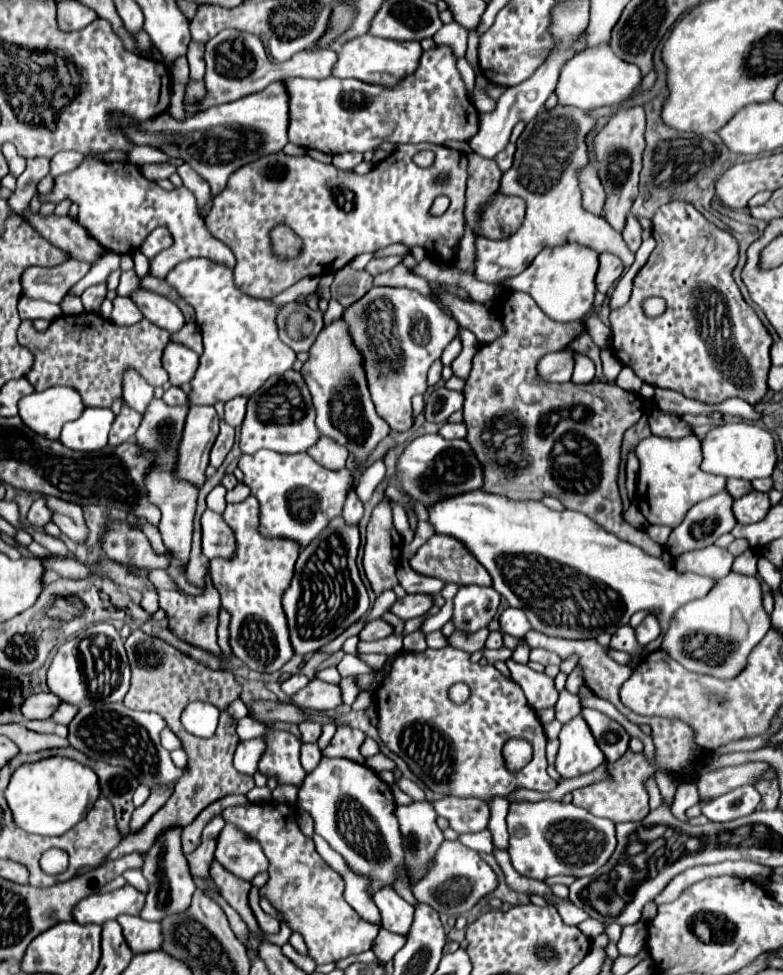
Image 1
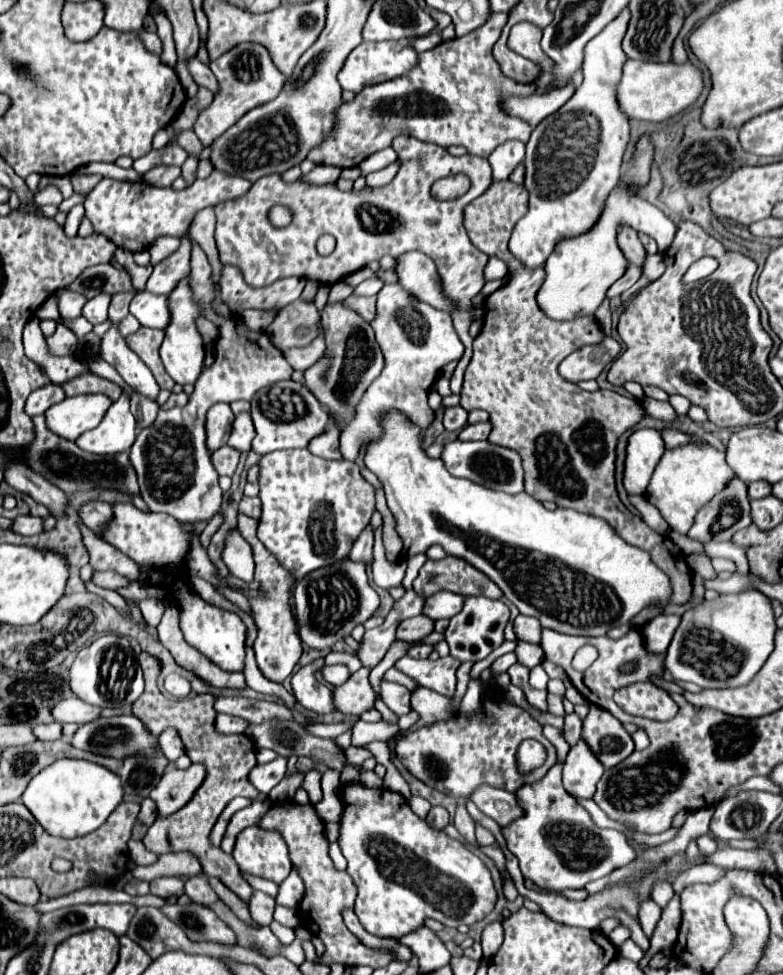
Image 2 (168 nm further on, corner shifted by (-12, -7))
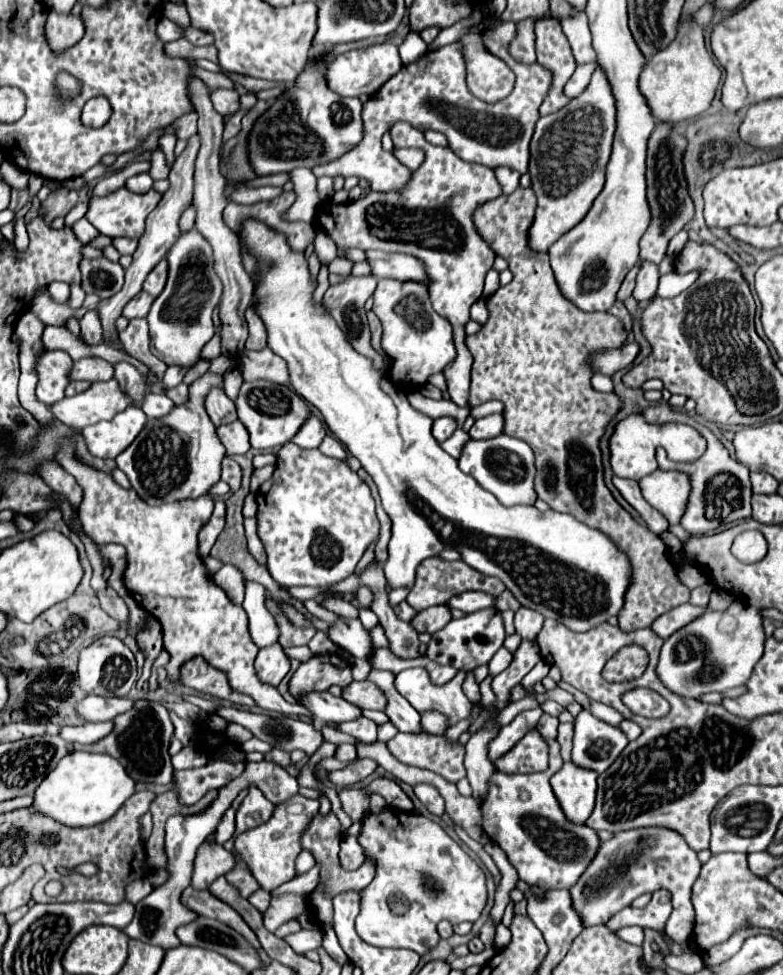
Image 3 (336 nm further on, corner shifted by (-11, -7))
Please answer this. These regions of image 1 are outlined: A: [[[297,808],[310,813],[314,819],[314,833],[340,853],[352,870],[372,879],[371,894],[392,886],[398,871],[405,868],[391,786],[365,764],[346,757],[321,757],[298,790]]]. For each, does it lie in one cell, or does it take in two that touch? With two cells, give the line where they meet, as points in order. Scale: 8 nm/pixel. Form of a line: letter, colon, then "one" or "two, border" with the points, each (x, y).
A: one

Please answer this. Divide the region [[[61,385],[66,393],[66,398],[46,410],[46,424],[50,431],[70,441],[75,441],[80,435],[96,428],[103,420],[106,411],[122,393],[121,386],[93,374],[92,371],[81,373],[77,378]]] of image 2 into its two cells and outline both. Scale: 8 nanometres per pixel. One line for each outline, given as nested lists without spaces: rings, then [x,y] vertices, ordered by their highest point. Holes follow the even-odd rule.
[[[92,371],[81,373],[77,378],[61,385],[66,393],[66,397],[101,393],[102,395],[108,396],[113,403],[115,400],[118,400],[118,397],[122,393],[121,386],[93,374]]]
[[[101,393],[66,397],[46,410],[47,428],[66,440],[75,441],[96,428],[111,405],[112,400]]]

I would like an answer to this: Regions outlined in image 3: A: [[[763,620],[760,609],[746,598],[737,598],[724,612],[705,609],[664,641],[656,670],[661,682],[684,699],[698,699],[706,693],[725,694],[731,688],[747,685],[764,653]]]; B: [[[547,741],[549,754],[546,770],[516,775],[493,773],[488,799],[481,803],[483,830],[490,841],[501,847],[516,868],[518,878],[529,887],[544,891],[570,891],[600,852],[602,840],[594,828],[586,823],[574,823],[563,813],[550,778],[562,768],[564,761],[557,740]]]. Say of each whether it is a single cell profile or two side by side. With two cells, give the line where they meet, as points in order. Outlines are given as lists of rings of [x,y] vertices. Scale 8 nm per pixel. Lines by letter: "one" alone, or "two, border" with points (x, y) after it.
A: one
B: one

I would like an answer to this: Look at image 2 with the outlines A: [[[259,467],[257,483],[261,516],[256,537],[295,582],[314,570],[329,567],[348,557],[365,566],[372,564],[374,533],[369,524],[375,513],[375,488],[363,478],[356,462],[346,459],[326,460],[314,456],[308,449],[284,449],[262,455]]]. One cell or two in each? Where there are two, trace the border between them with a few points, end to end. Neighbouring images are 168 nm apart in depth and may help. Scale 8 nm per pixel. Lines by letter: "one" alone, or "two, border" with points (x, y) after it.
A: two, border (368, 524), (353, 542), (349, 557)

